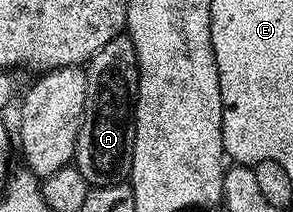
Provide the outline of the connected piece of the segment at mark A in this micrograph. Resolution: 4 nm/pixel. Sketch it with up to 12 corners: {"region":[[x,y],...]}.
{"region":[[128,33],[84,67],[73,162],[90,187],[133,166],[139,72]]}

